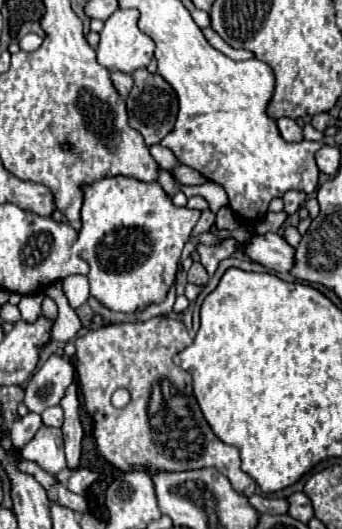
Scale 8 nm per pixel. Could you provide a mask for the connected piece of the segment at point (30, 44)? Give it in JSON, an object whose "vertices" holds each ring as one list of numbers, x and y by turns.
{"vertices":[[27,34,27,36,23,36,23,38,19,40,19,46,21,46,21,50,27,50,27,52,37,50,37,48,41,46,41,36,37,34]]}

